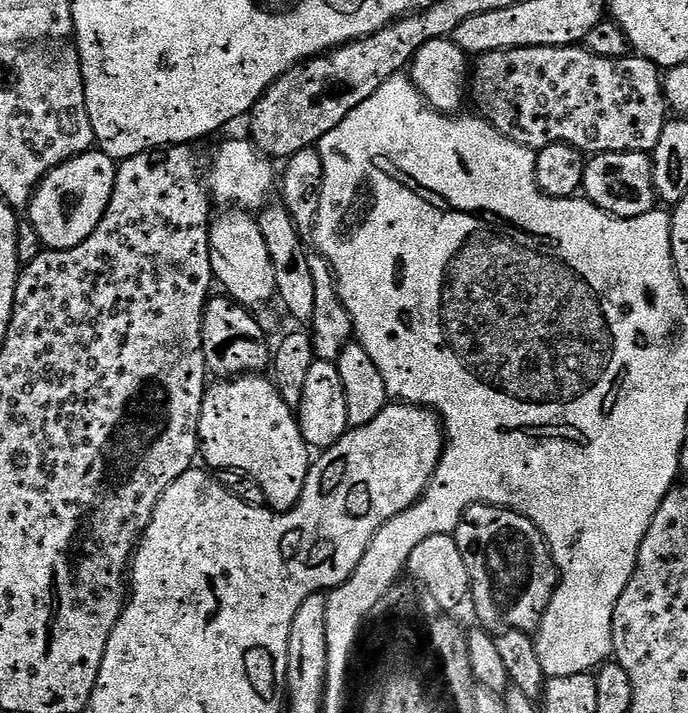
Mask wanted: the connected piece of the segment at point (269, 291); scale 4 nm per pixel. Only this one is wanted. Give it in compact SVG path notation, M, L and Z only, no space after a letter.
M224 210L220 217L211 221L208 229L208 245L210 246L210 266L215 283L220 284L225 293L237 304L249 310L256 310L259 304L276 296L274 282L274 266L270 262L270 254L266 250L266 242L262 239L262 230L255 219L252 220L247 211Z

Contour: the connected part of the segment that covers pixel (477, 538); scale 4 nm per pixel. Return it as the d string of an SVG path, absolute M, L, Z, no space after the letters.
M491 502L472 504L464 512L464 519L456 527L458 550L462 550L462 558L466 558L466 570L470 574L472 591L470 604L476 607L476 616L481 625L488 630L518 630L529 634L540 627L544 611L550 606L553 594L560 587L560 571L552 557L546 538L526 518L508 508L499 508Z

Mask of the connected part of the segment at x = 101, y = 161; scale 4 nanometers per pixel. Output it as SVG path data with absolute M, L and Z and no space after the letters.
M89 150L80 156L67 160L60 164L53 172L49 172L44 177L44 181L36 187L36 192L32 196L32 203L26 209L26 215L32 219L32 228L36 231L36 236L41 240L43 247L48 250L63 250L73 248L90 238L98 226L98 222L106 214L108 203L114 190L116 181L116 170L118 164L111 156L107 156L99 150Z

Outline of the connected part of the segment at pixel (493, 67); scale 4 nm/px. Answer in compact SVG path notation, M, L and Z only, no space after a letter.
M568 44L565 48L558 46L526 46L514 50L494 50L483 52L481 56L475 57L470 68L470 100L476 103L475 111L479 113L488 123L494 125L506 138L510 138L526 147L539 150L551 144L569 144L585 154L597 152L647 152L653 153L658 146L658 140L662 137L662 130L670 116L667 100L664 98L664 82L661 69L654 62L650 62L639 54L629 54L622 58L602 58L594 54L590 49Z

